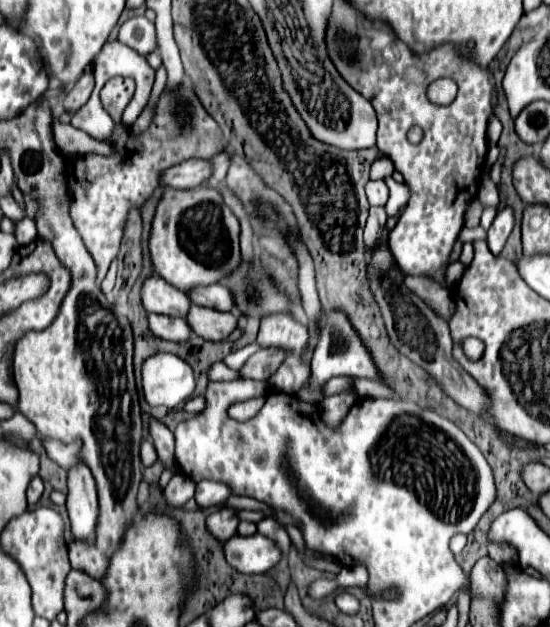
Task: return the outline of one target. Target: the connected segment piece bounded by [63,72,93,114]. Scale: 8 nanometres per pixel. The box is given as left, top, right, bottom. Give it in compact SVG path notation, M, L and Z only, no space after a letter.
M85 72L79 80L77 80L77 84L67 92L67 96L65 96L65 100L63 100L63 108L67 110L67 112L77 112L87 100L89 100L89 96L91 96L91 90L93 90L93 74L91 72Z

